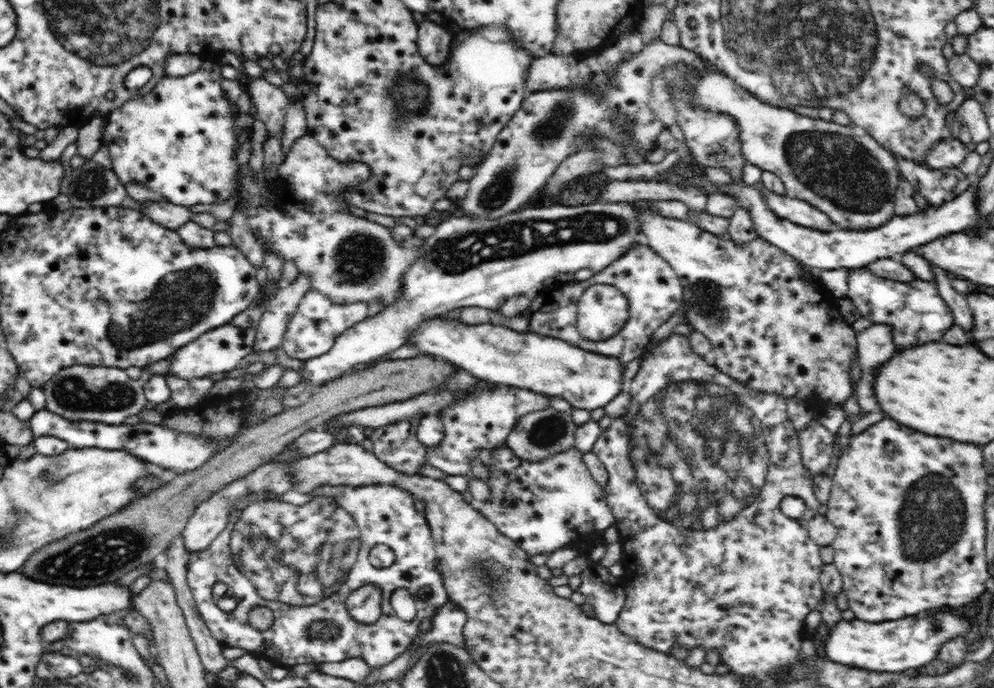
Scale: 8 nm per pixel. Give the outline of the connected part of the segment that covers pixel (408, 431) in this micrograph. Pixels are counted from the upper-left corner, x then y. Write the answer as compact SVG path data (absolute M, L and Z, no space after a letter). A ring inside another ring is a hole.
M418 412L410 420L398 420L373 430L369 436L373 442L373 453L398 472L405 472L409 476L422 475L422 470L429 467L427 446L417 439L422 416Z

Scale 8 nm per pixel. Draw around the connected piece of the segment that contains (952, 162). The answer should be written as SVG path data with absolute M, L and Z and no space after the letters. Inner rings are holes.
M950 136L940 139L928 149L924 164L932 169L958 167L967 154L968 150L964 144L959 139Z

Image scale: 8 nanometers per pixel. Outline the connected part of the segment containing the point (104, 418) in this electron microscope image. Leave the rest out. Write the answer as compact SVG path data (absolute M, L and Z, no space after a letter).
M72 364L57 372L42 386L45 392L45 409L70 422L103 422L122 424L128 416L142 412L147 398L143 382L134 380L124 369L89 364Z

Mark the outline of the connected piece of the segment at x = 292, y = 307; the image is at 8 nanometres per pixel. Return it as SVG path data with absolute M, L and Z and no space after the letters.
M299 272L293 283L283 284L265 304L259 323L255 326L257 342L252 352L266 352L281 348L288 323L303 300L303 294L311 289L310 277Z

